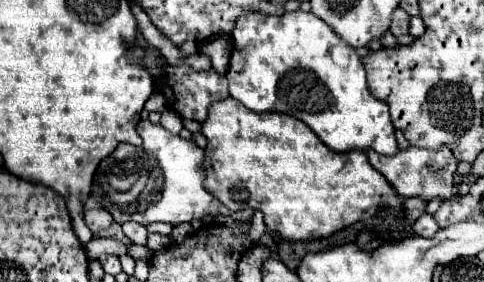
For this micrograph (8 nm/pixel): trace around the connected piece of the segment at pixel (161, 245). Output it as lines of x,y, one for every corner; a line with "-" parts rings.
150,234
148,236
148,248
152,248
154,252
160,252
160,250
164,250
164,248
168,248
172,244
172,240
168,238
168,236
162,236
162,234

